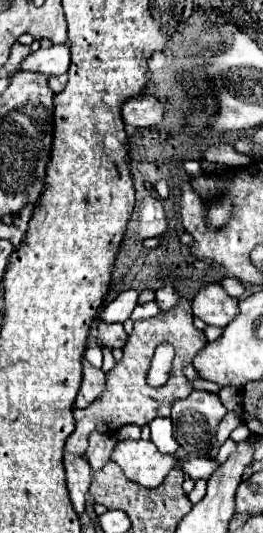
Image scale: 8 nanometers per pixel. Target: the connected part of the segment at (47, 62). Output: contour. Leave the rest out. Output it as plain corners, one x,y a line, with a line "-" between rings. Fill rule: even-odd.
66,43
52,45
48,49
40,47
36,53
22,61
22,71
38,71
46,75
62,75
70,67
70,47

